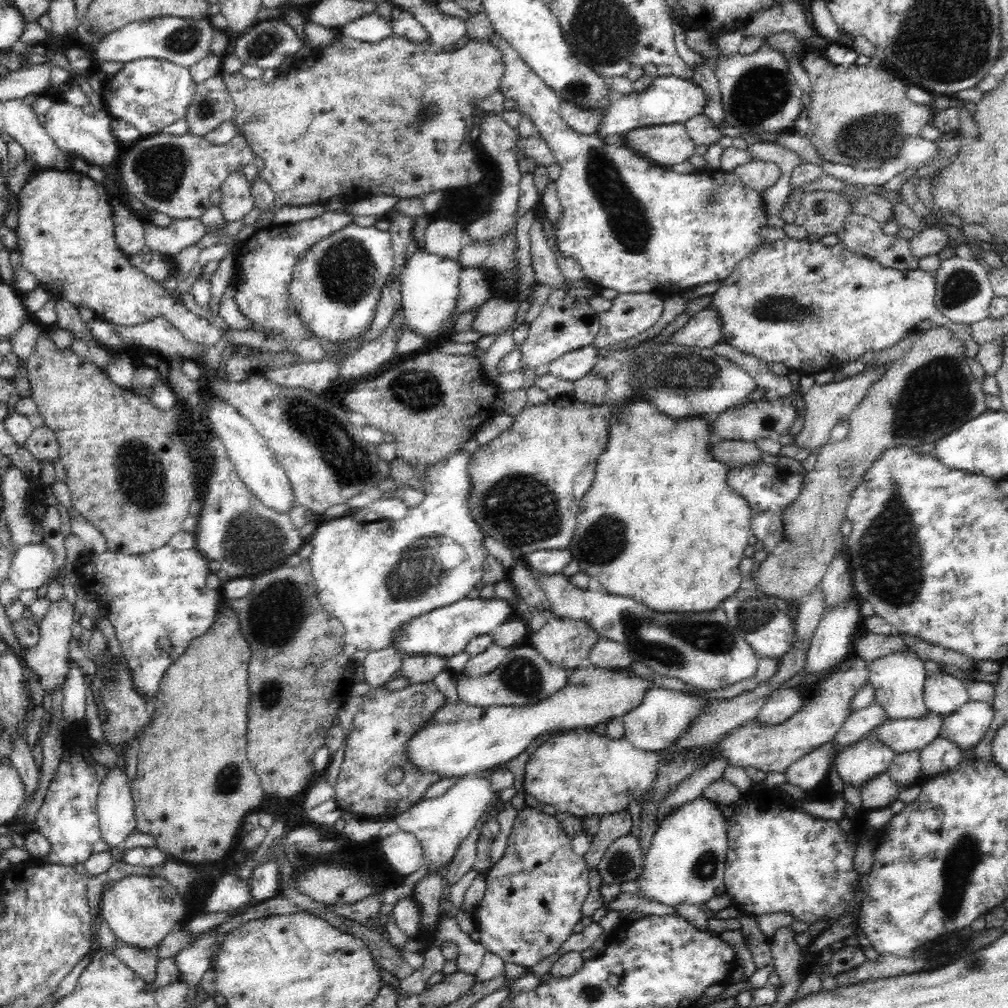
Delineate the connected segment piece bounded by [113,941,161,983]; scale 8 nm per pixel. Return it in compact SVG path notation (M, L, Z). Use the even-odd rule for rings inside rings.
M116 942L113 954L124 964L128 965L140 978L151 983L156 974L158 957L156 947L148 950L133 948L128 944Z

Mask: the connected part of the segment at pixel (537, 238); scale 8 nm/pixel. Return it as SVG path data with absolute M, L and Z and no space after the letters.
M536 217L530 227L529 234L535 282L549 284L553 290L568 290L567 279L562 275L556 258L548 245L548 238L544 235L542 218Z

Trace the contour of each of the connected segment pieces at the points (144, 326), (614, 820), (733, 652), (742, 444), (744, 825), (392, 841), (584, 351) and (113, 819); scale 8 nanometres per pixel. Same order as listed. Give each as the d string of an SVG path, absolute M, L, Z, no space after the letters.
M163 316L152 318L136 326L114 324L119 336L133 349L144 347L153 349L165 360L168 357L180 357L182 361L200 361L204 358L207 346L187 340L182 332Z
M628 809L601 818L598 833L593 837L589 852L583 857L589 871L598 868L606 850L614 840L631 834L631 827L632 816Z
M562 573L538 576L536 585L546 593L555 616L586 621L600 637L623 644L635 657L654 673L678 678L700 690L728 688L740 680L752 678L758 660L751 644L739 629L728 620L722 607L712 612L654 612L642 601L629 596L590 591L574 586Z
M726 440L712 444L712 456L730 467L742 467L751 463L760 463L762 451L755 442L744 440Z
M744 794L738 798L737 806L738 810L736 813L730 817L727 822L729 823L729 828L727 829L729 848L727 852L727 862L725 868L725 884L726 893L733 900L733 906L736 907L741 915L748 916L760 916L760 914L774 914L774 912L789 912L794 920L798 922L805 922L808 925L818 922L818 920L827 920L827 922L832 923L834 920L838 920L844 912L848 910L855 910L859 912L860 904L864 900L864 893L867 892L867 876L859 874L854 868L854 858L858 849L859 840L856 834L851 831L850 834L846 834L842 828L839 826L839 822L836 820L825 820L810 816L802 811L795 809L784 810L781 812L778 803L775 806L767 804L765 810L760 810L756 808L752 802L744 801Z
M400 829L396 834L381 839L380 848L388 864L399 875L411 875L422 866L422 846L410 832Z
M592 346L567 352L563 356L556 358L550 365L551 376L556 379L576 381L587 376L597 362L599 352Z
M107 768L98 792L97 808L101 840L108 849L125 849L125 840L137 830L131 784L122 768Z

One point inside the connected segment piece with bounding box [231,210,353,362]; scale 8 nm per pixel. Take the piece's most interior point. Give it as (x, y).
(263, 270)

